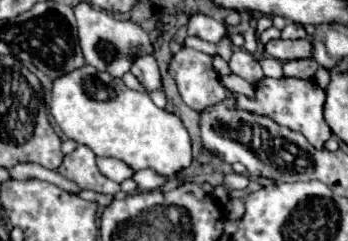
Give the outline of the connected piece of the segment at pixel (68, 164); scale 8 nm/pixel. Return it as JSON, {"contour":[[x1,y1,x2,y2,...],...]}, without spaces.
{"contour":[[77,146,71,154,63,158,63,164,57,168,61,176,75,182,79,188,97,190,101,194,117,194,119,184,105,178,95,164,95,154,87,146]]}

